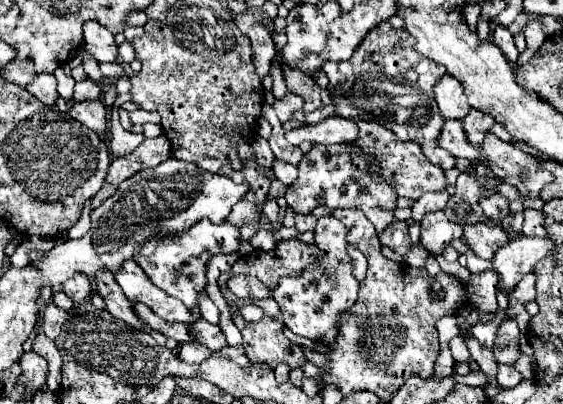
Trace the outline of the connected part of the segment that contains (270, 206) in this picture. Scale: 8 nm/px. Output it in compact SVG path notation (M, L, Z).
M270 200L266 202L262 207L262 212L268 217L273 225L271 232L275 232L282 227L282 225L278 223L279 206L276 200Z

